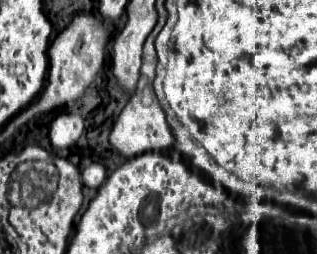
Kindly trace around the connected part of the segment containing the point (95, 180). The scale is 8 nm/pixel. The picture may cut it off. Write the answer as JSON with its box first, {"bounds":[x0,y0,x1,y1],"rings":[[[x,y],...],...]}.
{"bounds":[82,164,106,188],"rings":[[[90,164],[82,172],[82,182],[88,188],[98,188],[104,182],[104,178],[106,178],[106,168],[102,164]]]}

